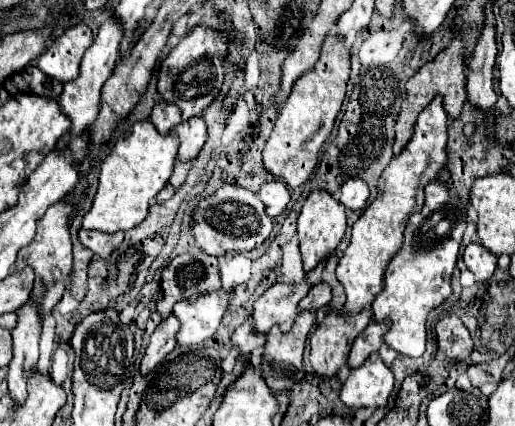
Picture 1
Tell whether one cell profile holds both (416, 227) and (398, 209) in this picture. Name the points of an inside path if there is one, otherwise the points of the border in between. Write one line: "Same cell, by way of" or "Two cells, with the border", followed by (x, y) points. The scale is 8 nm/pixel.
Two cells, with the border (392, 259), (395, 258), (399, 249), (402, 249), (407, 221), (424, 207), (426, 199), (424, 188), (429, 184)

